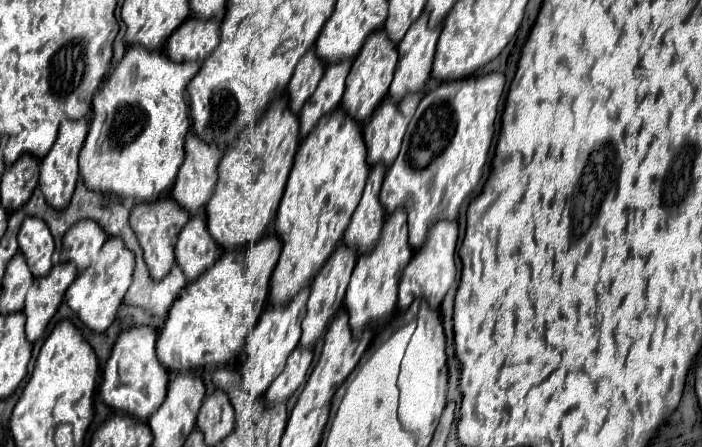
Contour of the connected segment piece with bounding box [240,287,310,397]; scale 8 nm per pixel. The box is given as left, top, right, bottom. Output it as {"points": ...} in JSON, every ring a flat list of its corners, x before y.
{"points":[[310,287,302,289,298,293,298,297,288,303,286,307,280,309,268,309,262,313,260,321,254,325,252,333,248,335,248,343,246,343,246,361,240,367,240,375,242,375,242,389,254,397,262,397,268,389,268,385,280,375,280,371,286,365,288,353,292,353,292,349,298,345,300,341,300,333,302,333,302,319,306,313,306,301,310,295]]}

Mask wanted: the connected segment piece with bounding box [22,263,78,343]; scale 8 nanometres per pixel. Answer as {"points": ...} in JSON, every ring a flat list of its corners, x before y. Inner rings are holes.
{"points":[[60,263,46,277,34,279,22,309,26,315,26,339,30,343,34,343,44,333,48,321,54,317,68,285,76,279,76,275,78,271,74,265]]}

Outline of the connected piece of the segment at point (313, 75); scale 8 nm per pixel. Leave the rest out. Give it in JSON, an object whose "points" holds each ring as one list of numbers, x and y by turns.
{"points":[[310,49,302,59,300,63,296,65,296,71,290,79,290,85,288,85,288,97,290,97,290,109,292,113,300,115,300,109,302,105,306,103,306,99,314,93,316,85,320,83,320,77,324,75,324,61,320,61,314,53,314,49]]}

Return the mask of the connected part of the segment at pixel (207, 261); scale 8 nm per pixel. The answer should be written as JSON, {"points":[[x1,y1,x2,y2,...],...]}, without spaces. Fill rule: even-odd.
{"points":[[192,217,180,231,176,243,176,263,186,275,186,281,190,283,196,277,200,277,208,267,216,263,218,257,220,247,208,233,204,217]]}

